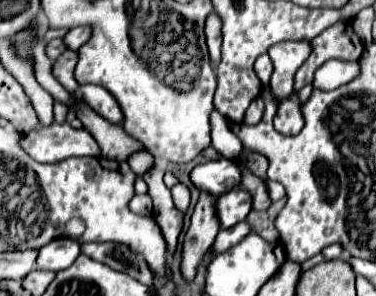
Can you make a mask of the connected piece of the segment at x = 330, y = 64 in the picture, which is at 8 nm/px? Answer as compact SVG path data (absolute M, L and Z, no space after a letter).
M326 61L314 75L314 89L322 89L322 91L332 91L348 81L352 81L358 75L358 63L350 63L350 61Z

